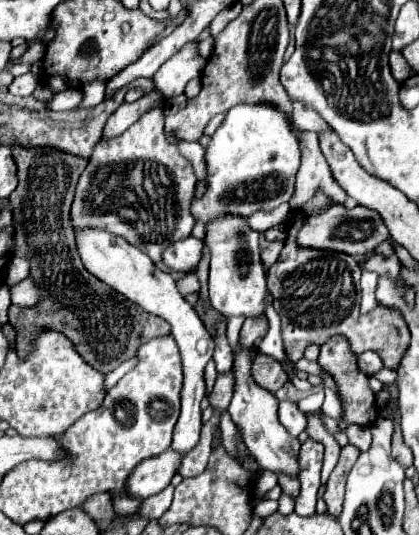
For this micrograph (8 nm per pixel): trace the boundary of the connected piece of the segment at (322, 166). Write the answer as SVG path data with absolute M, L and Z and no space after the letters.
M303 131L301 169L297 173L295 195L289 205L293 207L305 205L315 195L317 189L327 193L337 204L344 205L347 199L347 194L337 185L337 181L331 175L331 169L327 167L327 162L319 147L318 135Z

